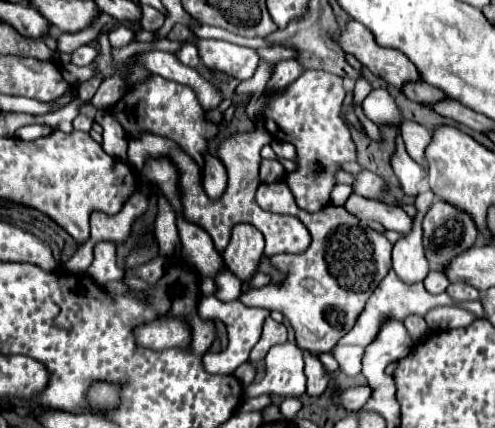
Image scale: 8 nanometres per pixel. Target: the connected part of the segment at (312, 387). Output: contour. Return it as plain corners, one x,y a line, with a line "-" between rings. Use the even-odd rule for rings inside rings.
305,353
305,375
307,375
307,395
323,395
331,377
325,371
323,363
309,353

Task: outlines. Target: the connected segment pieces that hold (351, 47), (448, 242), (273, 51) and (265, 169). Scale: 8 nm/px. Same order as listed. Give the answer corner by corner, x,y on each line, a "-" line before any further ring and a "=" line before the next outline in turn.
347,21
347,25
343,25
333,39
345,53
353,55
373,75
383,77
387,83
399,89
403,83
419,79
415,65
403,53
375,45
371,31
367,31
357,21
=
439,201
437,205
433,205
423,219
423,249
429,261
429,271
443,273
443,269
447,269
453,257
457,257
463,249
475,245
477,235
479,233
475,229
475,223
471,221
471,217
467,217
467,213
463,213
461,209
445,201
=
277,45
277,47
259,49
259,55
261,55
261,61
279,63
281,59
295,59
299,53
297,53
297,49
291,49
291,47
283,47
283,45
=
267,159
261,161
261,181
263,183
281,181
283,175
285,175
285,169
281,167
281,163
277,159
275,161
267,161

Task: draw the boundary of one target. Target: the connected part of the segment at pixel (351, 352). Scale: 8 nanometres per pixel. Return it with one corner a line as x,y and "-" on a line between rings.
343,345
343,347
335,347
333,355
341,365
341,371
349,377
355,377
361,373
361,359
363,359
365,349
363,347
355,347
355,345

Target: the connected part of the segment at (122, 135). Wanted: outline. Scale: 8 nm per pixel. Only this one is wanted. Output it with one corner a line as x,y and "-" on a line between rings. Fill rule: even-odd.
98,110
95,121
103,127
101,149
119,159
127,159
127,134
119,122
106,110

